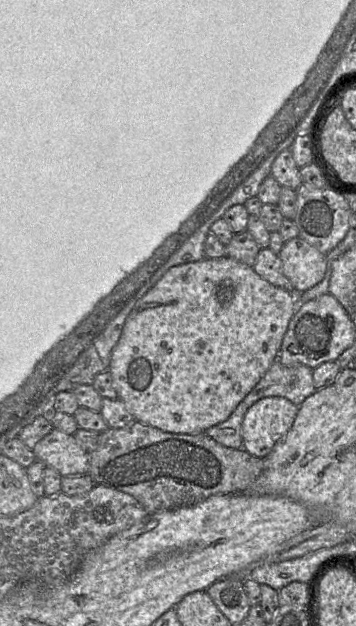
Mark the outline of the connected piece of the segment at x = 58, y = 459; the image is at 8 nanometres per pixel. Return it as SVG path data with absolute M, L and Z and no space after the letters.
M53 429L32 450L37 460L54 468L62 477L88 473L89 453L73 434Z

